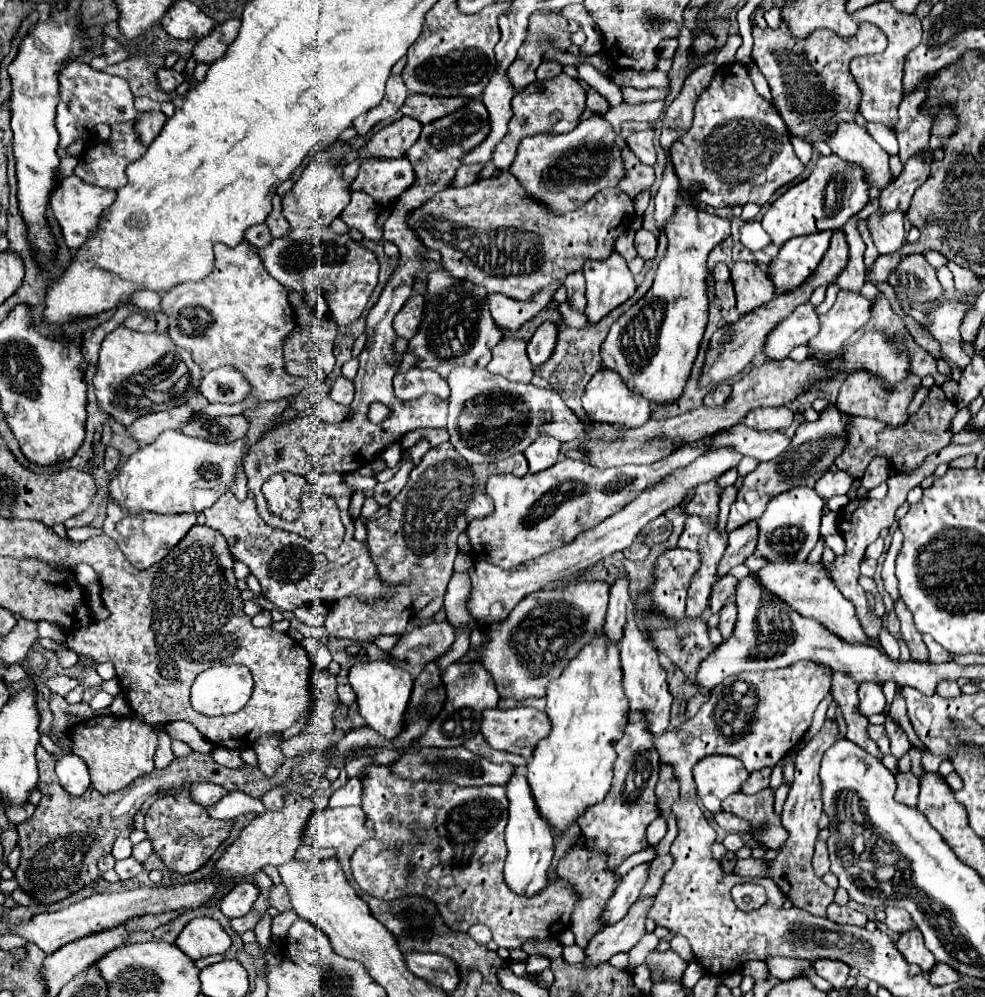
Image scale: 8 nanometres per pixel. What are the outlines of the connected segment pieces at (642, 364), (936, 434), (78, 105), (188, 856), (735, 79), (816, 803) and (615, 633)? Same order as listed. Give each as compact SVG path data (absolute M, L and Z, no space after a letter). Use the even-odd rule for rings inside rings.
M687 200L665 226L667 254L651 290L617 318L601 344L603 366L617 372L633 394L663 406L681 398L707 324L707 256L731 234L729 226L727 218L695 210Z
M931 386L929 396L925 398L925 402L917 410L917 414L913 414L907 420L907 424L889 426L889 424L873 420L873 418L855 418L849 422L849 428L845 430L847 444L845 444L845 450L835 458L837 468L851 472L855 478L861 478L873 458L885 456L889 460L889 464L893 466L893 470L909 472L909 470L917 468L925 460L925 456L933 454L935 450L941 450L943 446L947 446L951 442L953 436L949 432L949 422L955 414L957 414L955 404L947 402L947 398L943 396L943 390L939 386Z
M85 62L67 64L59 74L59 84L61 84L61 100L57 104L55 116L55 126L59 132L59 148L67 148L77 140L89 142L91 138L95 138L97 124L113 126L119 122L129 122L137 116L129 84L117 76L93 70Z
M179 792L177 796L163 796L157 798L147 816L145 816L145 830L147 838L153 844L153 852L161 858L163 866L171 872L191 874L199 870L213 852L229 838L235 820L215 820L207 814L203 806L195 806L193 800L187 800L187 792Z
M743 64L717 68L711 84L697 98L693 112L695 116L691 128L671 146L671 164L679 178L681 194L693 194L699 202L713 208L743 206L747 202L765 206L781 186L793 182L803 172L803 164L793 152L785 122L781 120L777 108L757 94Z
M825 722L821 732L809 740L795 756L795 782L789 790L789 796L785 800L783 812L781 812L781 826L789 832L789 838L777 848L777 856L767 862L769 872L767 876L779 886L781 894L791 900L795 908L807 910L813 916L825 918L827 906L833 902L835 890L827 888L821 878L815 876L811 868L811 858L815 850L815 840L819 834L819 818L823 812L821 804L821 780L819 780L819 762L829 746L835 742L835 732L837 732L837 722ZM809 848L809 852L807 852Z
M621 578L613 584L611 588L611 598L609 598L609 610L607 610L607 620L605 620L605 636L617 644L623 636L623 626L625 626L625 616L627 616L627 602L629 602L629 580Z

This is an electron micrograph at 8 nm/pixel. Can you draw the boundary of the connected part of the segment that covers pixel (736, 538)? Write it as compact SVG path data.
M745 524L745 528L737 528L737 532L729 534L729 546L717 566L717 576L725 576L733 566L743 564L749 556L753 556L757 546L757 524Z

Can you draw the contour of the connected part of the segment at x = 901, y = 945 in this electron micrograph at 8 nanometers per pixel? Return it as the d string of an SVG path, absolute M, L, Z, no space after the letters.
M913 928L913 932L901 934L901 938L897 940L897 950L909 964L917 964L921 968L923 976L927 976L937 964L935 958L931 956L931 952L925 948L925 944L921 940L921 932L917 932L915 928Z

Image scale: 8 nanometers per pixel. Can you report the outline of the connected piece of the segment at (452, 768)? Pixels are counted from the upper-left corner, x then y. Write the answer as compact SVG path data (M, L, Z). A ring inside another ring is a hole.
M411 748L391 766L395 776L405 776L409 780L433 780L433 782L453 782L457 786L483 786L483 784L507 784L515 774L513 764L493 764L483 756L475 756L467 748Z

